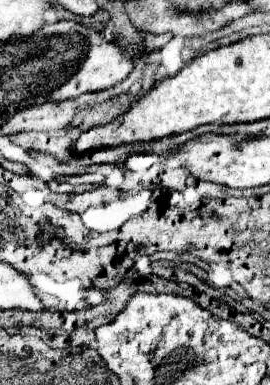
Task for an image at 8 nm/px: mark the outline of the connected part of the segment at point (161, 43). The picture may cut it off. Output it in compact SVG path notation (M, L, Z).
M145 33L143 37L143 45L145 45L145 53L151 53L155 49L161 49L165 47L169 41L173 39L171 33L165 33L165 35L153 35L153 33Z

